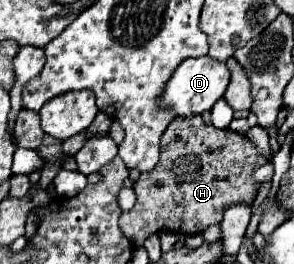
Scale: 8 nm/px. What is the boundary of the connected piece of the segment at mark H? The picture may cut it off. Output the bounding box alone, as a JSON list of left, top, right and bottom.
[120,116,266,246]

